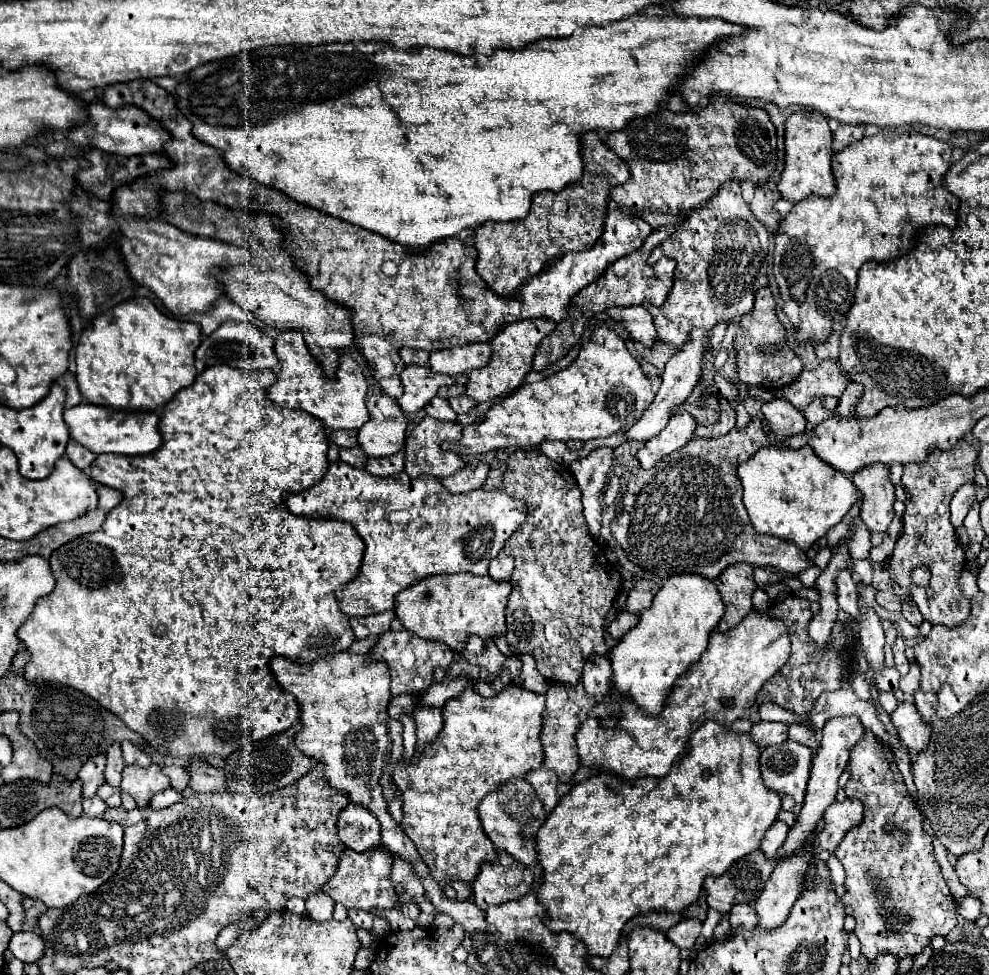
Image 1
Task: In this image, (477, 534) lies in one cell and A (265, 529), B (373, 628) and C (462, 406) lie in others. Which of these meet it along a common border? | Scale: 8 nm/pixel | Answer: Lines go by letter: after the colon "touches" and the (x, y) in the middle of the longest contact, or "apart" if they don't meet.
A: touches (336, 519)
B: touches (370, 614)
C: apart

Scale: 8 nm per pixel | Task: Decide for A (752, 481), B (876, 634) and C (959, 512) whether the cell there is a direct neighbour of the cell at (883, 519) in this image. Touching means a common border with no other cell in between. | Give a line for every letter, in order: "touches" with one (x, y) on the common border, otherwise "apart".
A: touches (856, 488)
B: apart
C: apart

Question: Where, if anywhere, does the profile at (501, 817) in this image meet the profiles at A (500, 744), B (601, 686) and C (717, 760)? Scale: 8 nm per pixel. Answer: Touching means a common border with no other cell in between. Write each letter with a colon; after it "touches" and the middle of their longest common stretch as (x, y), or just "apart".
A: touches (482, 800)
B: apart
C: touches (535, 841)

